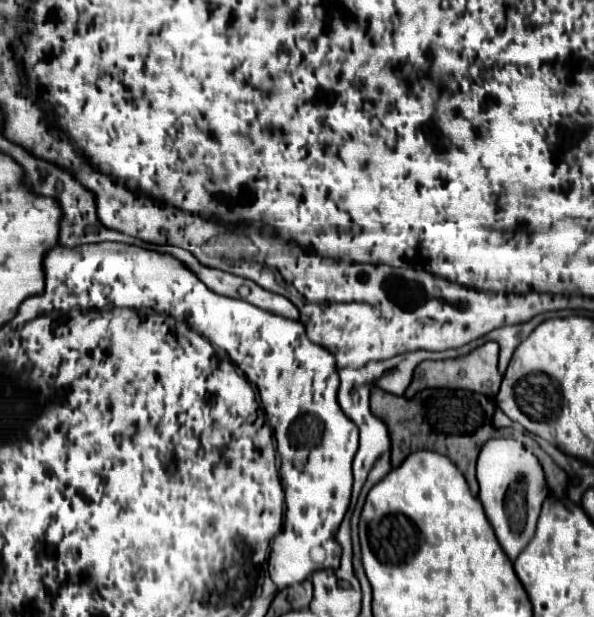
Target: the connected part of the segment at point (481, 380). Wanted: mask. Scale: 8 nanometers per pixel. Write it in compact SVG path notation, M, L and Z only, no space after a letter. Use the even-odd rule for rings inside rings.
M485 342L483 346L475 348L467 356L439 360L439 362L421 362L415 368L413 386L415 388L465 388L465 390L475 390L489 398L495 398L499 392L499 384L501 384L501 374L497 370L497 358L499 358L499 344Z

